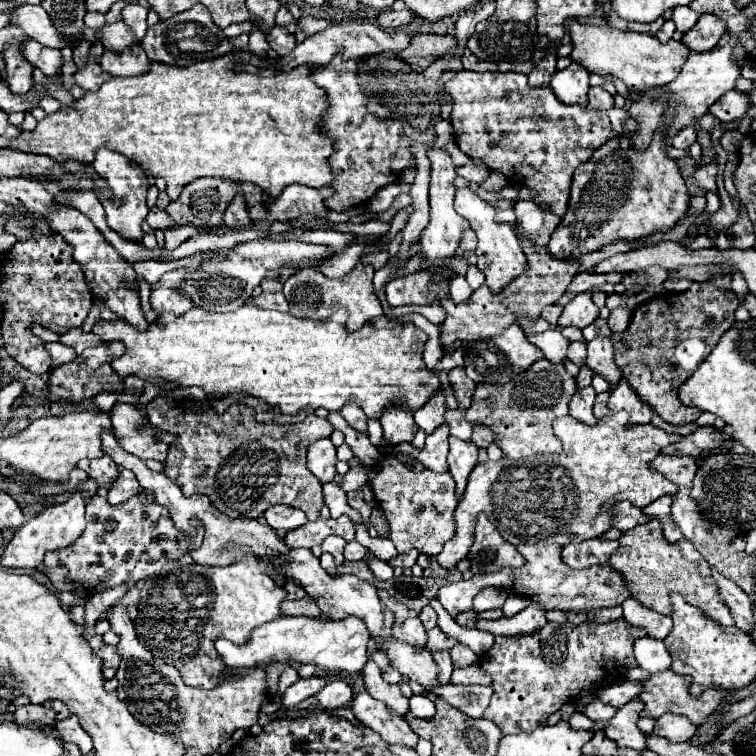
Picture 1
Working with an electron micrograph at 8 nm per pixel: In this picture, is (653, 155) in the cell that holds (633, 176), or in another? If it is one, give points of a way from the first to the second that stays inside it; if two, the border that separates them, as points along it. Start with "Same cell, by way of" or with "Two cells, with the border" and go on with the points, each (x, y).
Same cell, by way of (645, 168)

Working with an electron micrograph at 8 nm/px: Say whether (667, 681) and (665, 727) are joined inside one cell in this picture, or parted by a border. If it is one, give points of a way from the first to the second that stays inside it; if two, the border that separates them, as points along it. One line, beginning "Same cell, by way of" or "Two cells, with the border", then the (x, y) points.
Two cells, with the border (657, 720), (667, 713), (672, 713), (687, 717), (693, 725), (698, 727)

